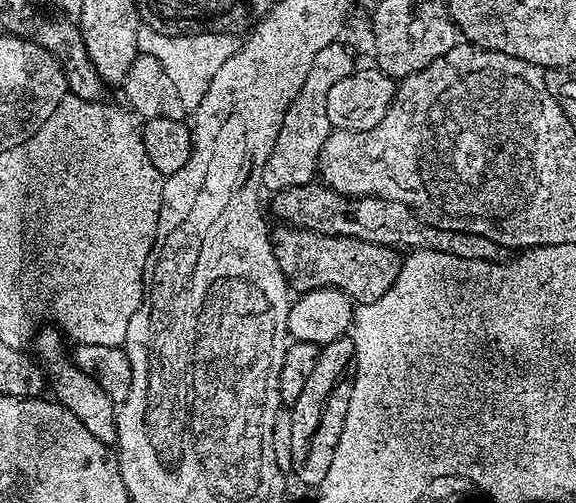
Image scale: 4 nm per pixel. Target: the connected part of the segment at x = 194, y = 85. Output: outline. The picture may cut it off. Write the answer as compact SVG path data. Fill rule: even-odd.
M142 25L139 29L138 52L153 55L167 69L171 81L175 81L175 89L179 89L179 98L186 109L196 109L199 101L211 89L211 80L219 68L231 57L235 57L239 46L238 36L227 33L199 33L198 35L164 35L155 29Z

